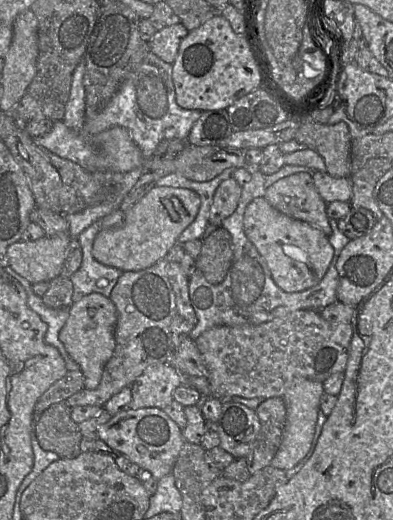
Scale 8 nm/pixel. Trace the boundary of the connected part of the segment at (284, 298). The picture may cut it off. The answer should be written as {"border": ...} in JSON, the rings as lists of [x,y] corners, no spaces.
{"border":[[[285,164],[277,172],[271,175],[265,175],[257,168],[251,169],[251,180],[241,186],[241,196],[237,208],[221,223],[221,227],[225,228],[231,235],[233,250],[231,265],[224,280],[220,284],[212,285],[198,269],[189,278],[189,297],[197,316],[197,323],[189,334],[189,338],[192,340],[196,340],[204,331],[215,326],[257,325],[297,310],[321,310],[337,301],[339,276],[336,269],[336,262],[341,250],[350,241],[338,229],[337,220],[329,218],[332,233],[328,236],[328,241],[333,247],[334,253],[327,272],[317,285],[300,292],[284,292],[274,283],[265,260],[244,232],[243,221],[247,205],[253,199],[263,197],[266,189],[277,180],[299,172],[313,175],[315,170],[305,166]]]}

